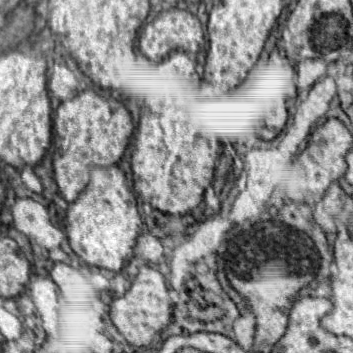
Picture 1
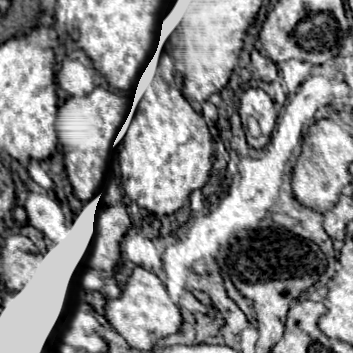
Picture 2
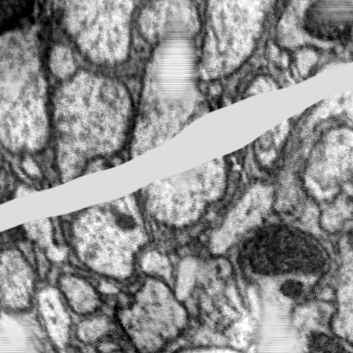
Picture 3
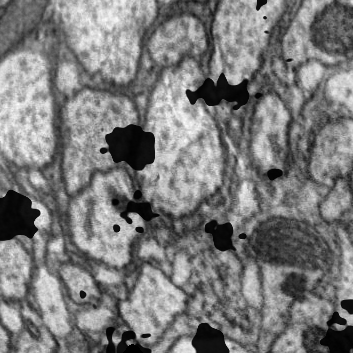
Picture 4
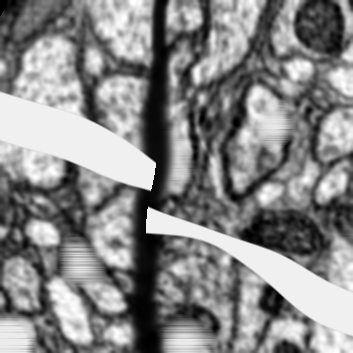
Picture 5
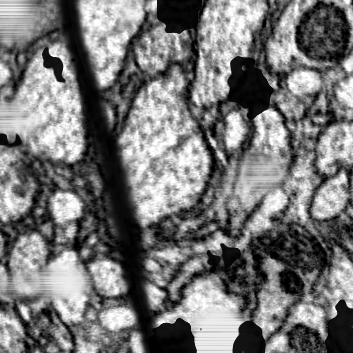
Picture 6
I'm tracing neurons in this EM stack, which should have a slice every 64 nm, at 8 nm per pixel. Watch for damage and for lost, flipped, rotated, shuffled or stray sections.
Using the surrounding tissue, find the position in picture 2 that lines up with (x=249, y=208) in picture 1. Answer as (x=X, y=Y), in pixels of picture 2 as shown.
(x=242, y=214)

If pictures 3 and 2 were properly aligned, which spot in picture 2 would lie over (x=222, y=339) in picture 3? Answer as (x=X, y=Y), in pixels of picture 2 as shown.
(x=223, y=338)

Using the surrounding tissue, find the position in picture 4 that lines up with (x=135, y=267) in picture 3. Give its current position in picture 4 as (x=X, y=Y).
(x=131, y=254)

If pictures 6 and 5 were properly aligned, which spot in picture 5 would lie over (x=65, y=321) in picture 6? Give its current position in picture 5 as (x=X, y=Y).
(x=71, y=337)

